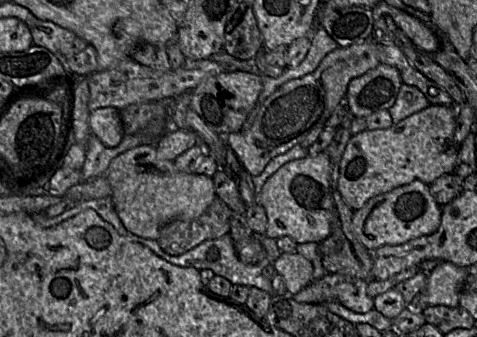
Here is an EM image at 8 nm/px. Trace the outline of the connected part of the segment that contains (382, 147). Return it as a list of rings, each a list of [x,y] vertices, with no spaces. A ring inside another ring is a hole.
[[[430,104],[389,128],[352,135],[340,161],[337,181],[337,190],[346,205],[356,211],[369,199],[399,186],[413,181],[430,185],[437,178],[454,173],[455,114],[456,107]]]

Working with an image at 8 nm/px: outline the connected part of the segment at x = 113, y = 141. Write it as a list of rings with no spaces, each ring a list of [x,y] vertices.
[[[114,107],[96,109],[89,114],[89,128],[107,148],[113,148],[121,142],[124,131],[120,110]]]

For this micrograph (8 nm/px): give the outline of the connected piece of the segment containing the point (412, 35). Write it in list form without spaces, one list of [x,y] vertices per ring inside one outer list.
[[[380,1],[373,9],[374,20],[383,15],[393,18],[397,27],[419,48],[430,52],[430,43],[440,43],[437,35],[421,20]]]

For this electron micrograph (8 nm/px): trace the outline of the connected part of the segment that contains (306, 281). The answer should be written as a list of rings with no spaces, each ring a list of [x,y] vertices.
[[[298,252],[281,253],[273,266],[282,277],[286,290],[293,295],[314,281],[312,262]]]

